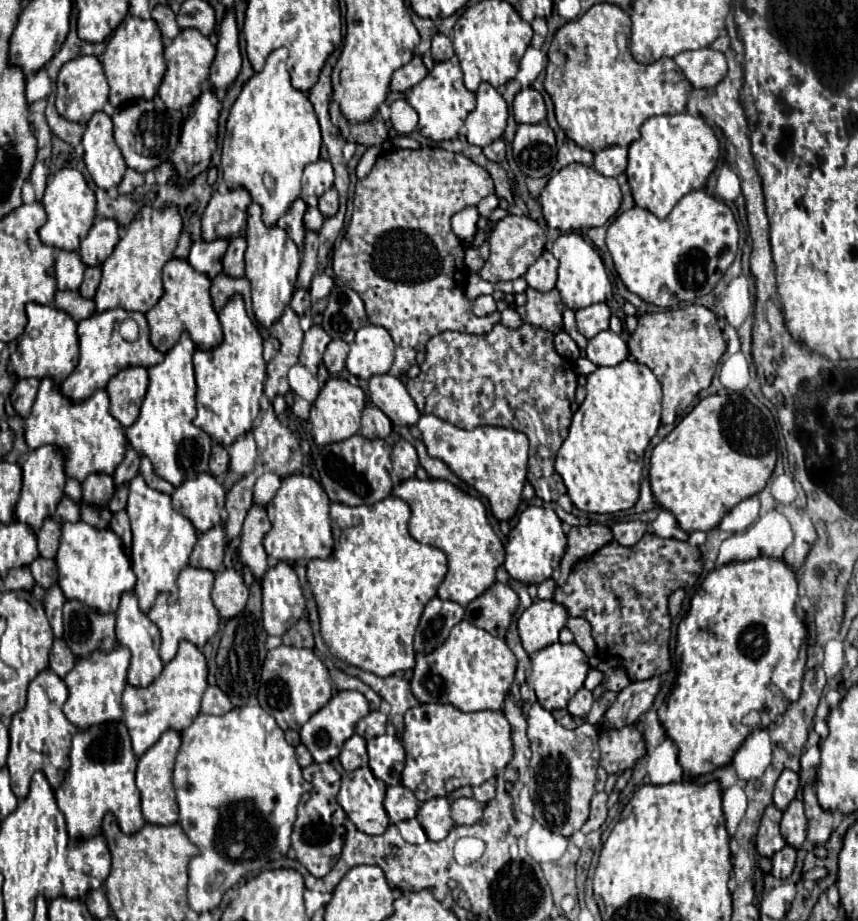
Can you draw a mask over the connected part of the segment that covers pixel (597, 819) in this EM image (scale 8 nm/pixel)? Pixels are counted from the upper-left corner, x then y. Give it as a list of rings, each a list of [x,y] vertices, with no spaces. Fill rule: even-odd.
[[[598,792],[598,794],[594,794],[594,798],[592,798],[592,806],[590,806],[590,818],[586,820],[586,824],[580,828],[580,832],[582,834],[588,834],[588,832],[594,832],[594,830],[598,830],[602,824],[604,824],[604,820],[606,820],[606,800],[608,800],[608,794],[606,792]]]

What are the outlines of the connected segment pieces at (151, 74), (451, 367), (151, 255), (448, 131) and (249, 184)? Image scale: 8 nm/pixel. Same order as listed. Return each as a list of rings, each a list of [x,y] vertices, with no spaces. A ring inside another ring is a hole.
[[[128,16],[114,30],[100,60],[110,84],[112,106],[122,106],[124,102],[132,102],[136,98],[152,98],[166,72],[164,46],[162,46],[162,34],[158,30],[158,24],[152,18],[142,20],[138,16]]]
[[[526,322],[516,330],[506,328],[504,324],[496,324],[492,332],[482,336],[462,334],[462,332],[442,332],[428,340],[426,360],[420,368],[422,368],[420,374],[408,380],[406,388],[422,414],[436,414],[438,418],[464,430],[472,430],[476,426],[502,426],[502,428],[514,428],[524,432],[530,440],[528,482],[534,486],[536,496],[542,498],[544,502],[556,502],[558,496],[566,494],[566,486],[554,470],[554,460],[564,438],[568,436],[568,426],[572,422],[570,404],[574,402],[578,376],[574,372],[574,366],[556,352],[552,332]],[[518,392],[524,392],[526,398],[522,398],[522,402],[530,404],[538,414],[532,414],[528,410],[526,416],[526,412],[524,414],[516,412],[510,406],[510,398]]]
[[[170,204],[160,210],[152,206],[142,206],[126,234],[116,244],[114,252],[102,264],[102,280],[96,290],[96,310],[110,310],[112,306],[120,306],[124,310],[148,312],[164,292],[162,288],[162,268],[174,256],[178,238],[182,232],[182,216],[178,206]]]
[[[446,60],[446,62],[438,62],[432,72],[426,74],[426,78],[422,82],[418,82],[410,94],[406,96],[408,104],[418,112],[420,116],[420,122],[418,122],[418,130],[424,138],[430,138],[430,140],[450,140],[454,138],[462,124],[464,124],[464,118],[474,110],[476,106],[476,96],[474,92],[466,90],[464,88],[464,82],[462,82],[462,70],[460,66],[454,62],[454,60]]]
[[[286,48],[272,50],[264,68],[242,86],[230,110],[222,146],[224,182],[228,188],[244,186],[250,192],[252,200],[262,206],[262,220],[266,226],[274,226],[280,214],[300,196],[302,170],[306,164],[318,160],[322,144],[312,102],[306,92],[292,86],[286,60]]]

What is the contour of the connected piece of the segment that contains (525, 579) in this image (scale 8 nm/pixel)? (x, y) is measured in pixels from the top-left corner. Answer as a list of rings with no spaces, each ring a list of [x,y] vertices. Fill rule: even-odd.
[[[528,506],[520,516],[518,524],[512,528],[506,546],[504,568],[510,578],[522,584],[542,584],[552,576],[552,572],[560,566],[560,560],[566,552],[566,534],[562,530],[562,522],[550,508]]]

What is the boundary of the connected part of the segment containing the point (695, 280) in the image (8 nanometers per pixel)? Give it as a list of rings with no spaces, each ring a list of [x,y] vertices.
[[[694,190],[664,220],[638,206],[622,212],[608,226],[606,246],[618,276],[630,292],[650,304],[674,308],[714,290],[736,258],[738,238],[732,210],[704,190]]]

